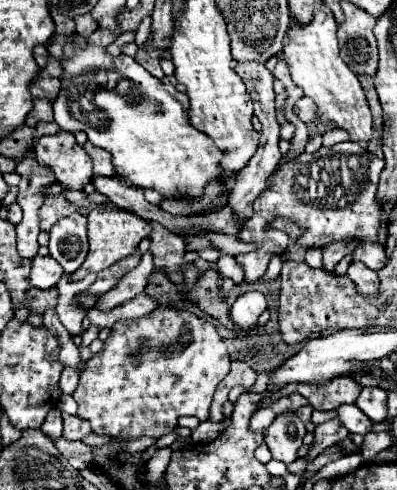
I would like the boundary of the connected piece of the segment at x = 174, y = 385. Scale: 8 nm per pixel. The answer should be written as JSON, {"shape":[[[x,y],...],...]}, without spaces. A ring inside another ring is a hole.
{"shape":[[[158,307],[146,317],[120,321],[112,327],[110,337],[104,341],[100,353],[96,353],[88,363],[86,369],[80,369],[81,358],[79,348],[60,323],[56,311],[44,313],[44,327],[48,327],[62,343],[59,359],[64,366],[75,367],[80,373],[80,383],[74,391],[74,399],[78,403],[78,417],[88,421],[96,435],[108,437],[126,437],[138,439],[142,435],[148,437],[162,437],[166,435],[166,415],[194,415],[200,421],[210,419],[210,405],[218,383],[230,371],[230,357],[226,343],[218,335],[214,323],[176,307]]]}

